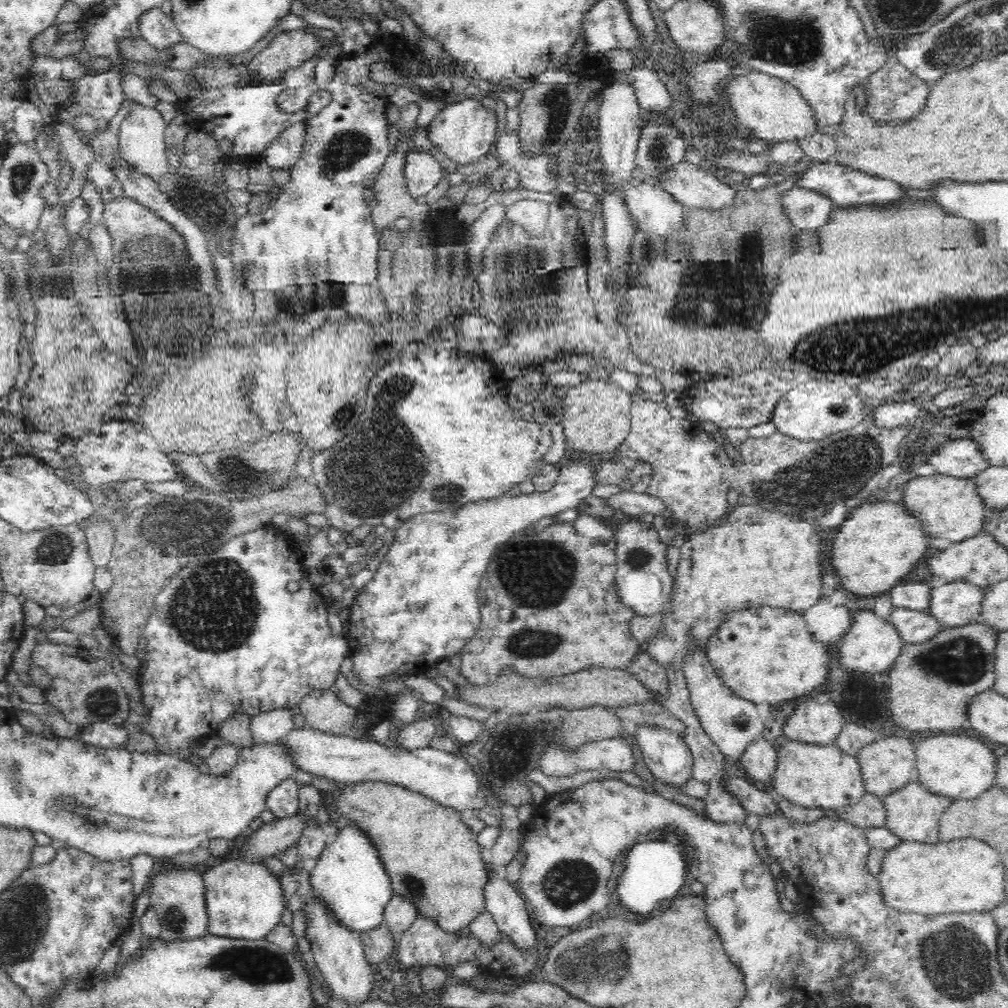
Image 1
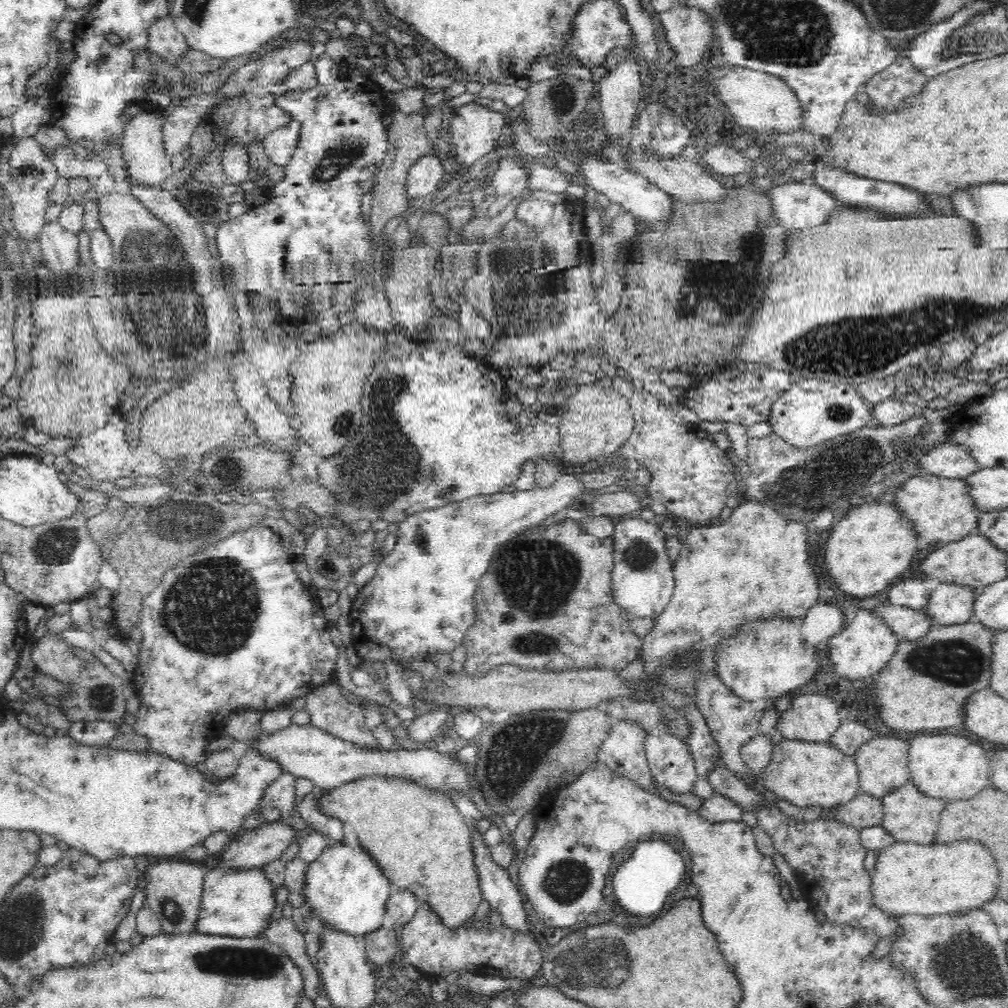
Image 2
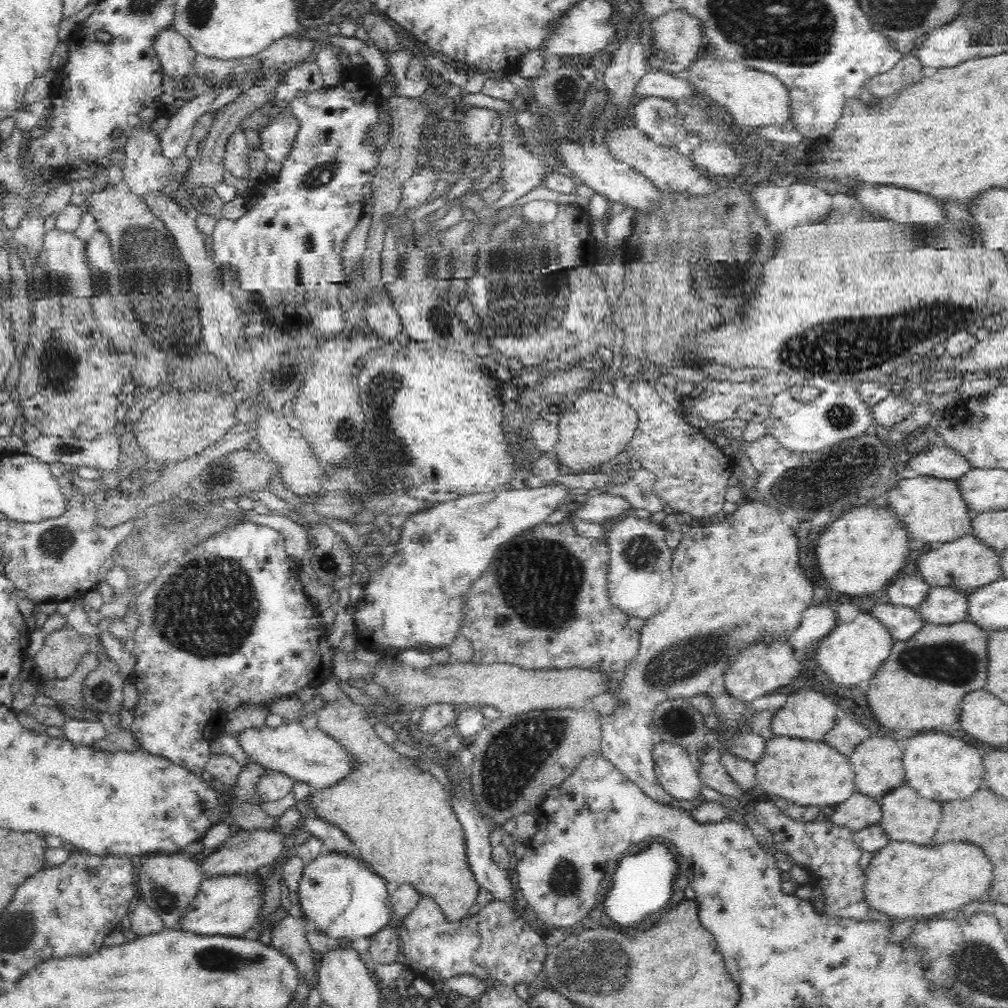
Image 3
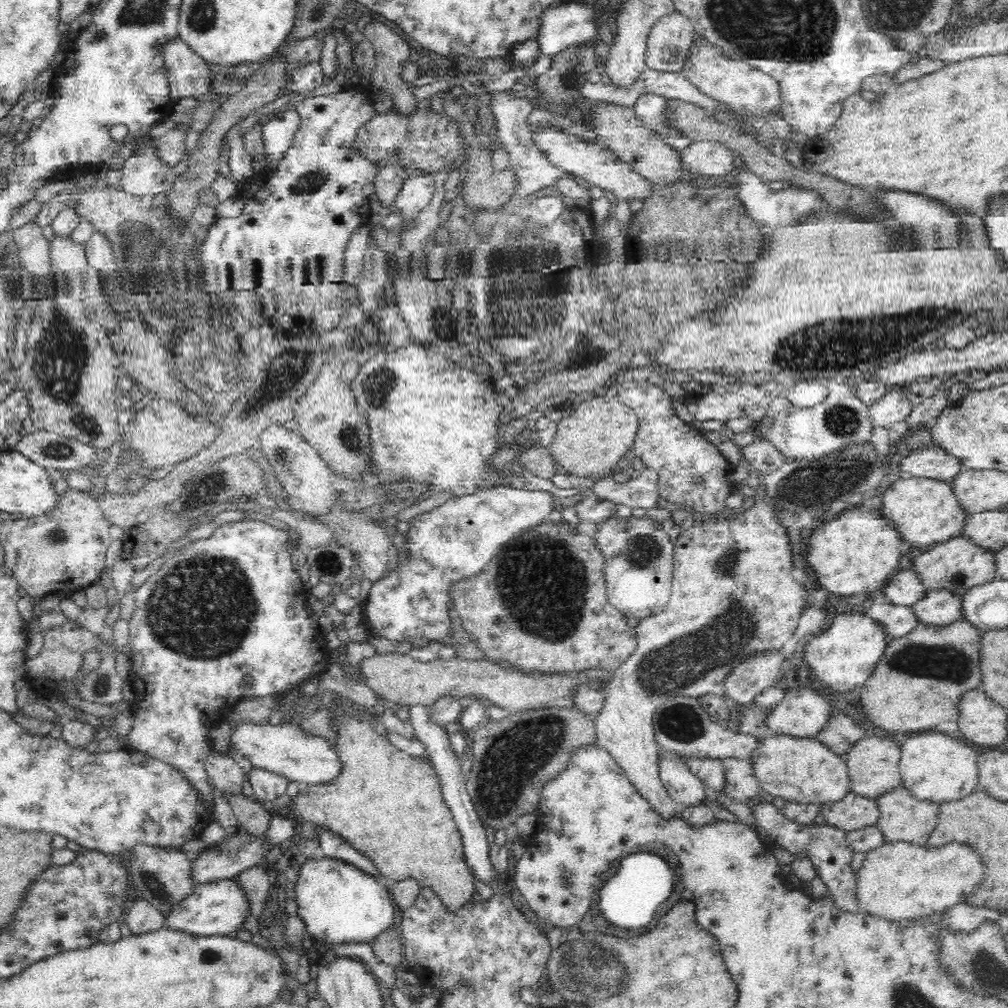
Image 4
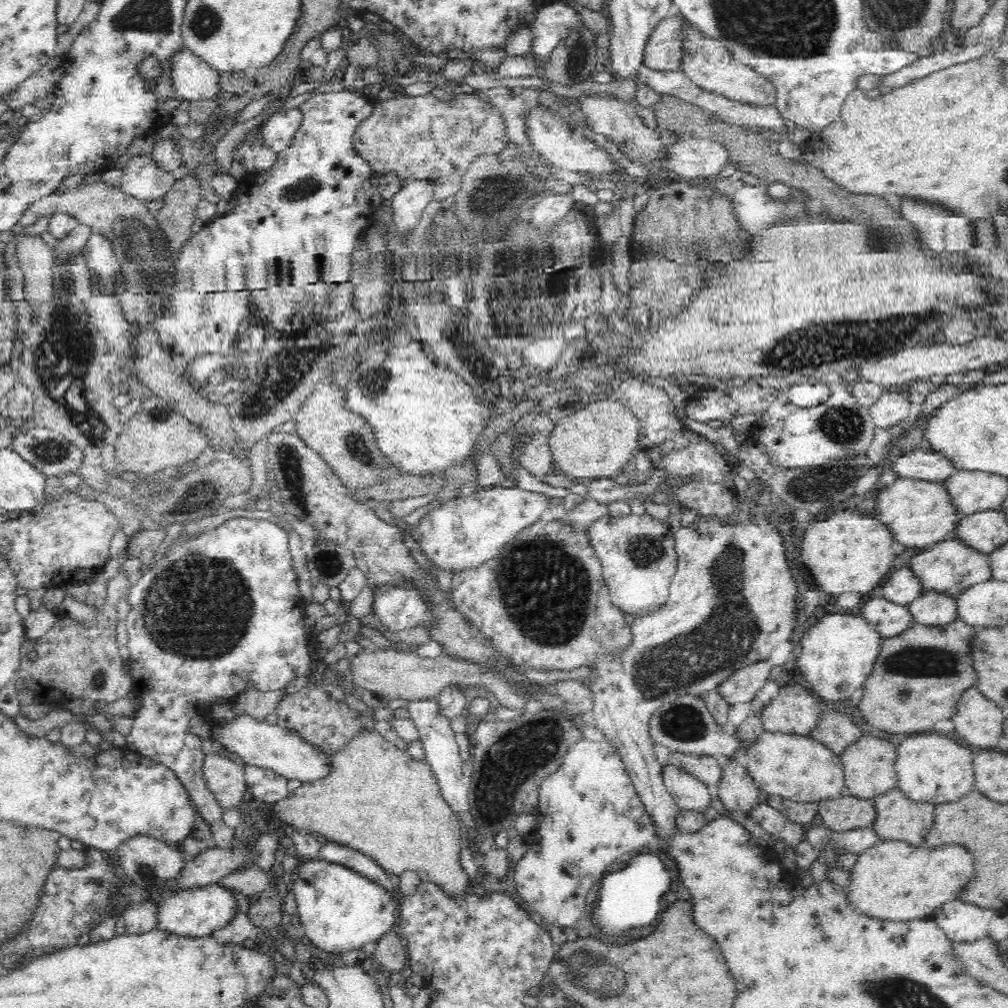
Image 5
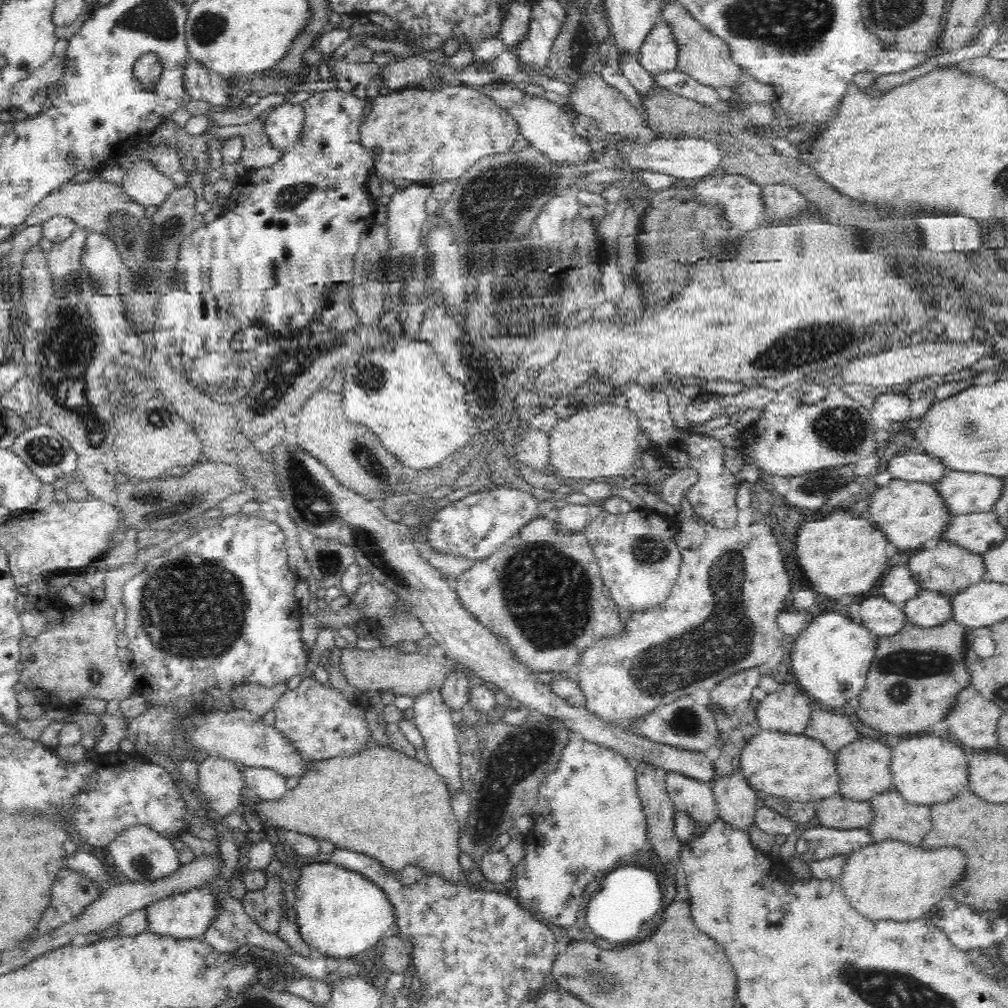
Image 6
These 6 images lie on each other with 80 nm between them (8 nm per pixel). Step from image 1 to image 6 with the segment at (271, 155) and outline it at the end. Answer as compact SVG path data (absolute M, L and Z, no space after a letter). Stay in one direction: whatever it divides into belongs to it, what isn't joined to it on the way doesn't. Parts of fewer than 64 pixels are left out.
M284 103L263 116L266 134L274 148L287 149L300 138L305 122L303 103Z

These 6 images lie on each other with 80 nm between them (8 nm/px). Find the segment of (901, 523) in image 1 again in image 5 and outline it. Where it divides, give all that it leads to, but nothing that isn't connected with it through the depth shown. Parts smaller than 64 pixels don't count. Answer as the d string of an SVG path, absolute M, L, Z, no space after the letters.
M846 510L834 512L828 520L810 524L800 542L800 556L818 590L832 596L844 592L868 594L890 570L890 544L892 536L888 536L888 530L884 530L876 518L860 518L856 512Z

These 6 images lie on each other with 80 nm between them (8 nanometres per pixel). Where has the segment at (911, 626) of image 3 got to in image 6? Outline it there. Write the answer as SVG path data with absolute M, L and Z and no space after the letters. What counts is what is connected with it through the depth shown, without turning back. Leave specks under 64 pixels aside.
M869 596L860 602L861 624L868 628L876 638L889 637L896 634L906 623L902 605L894 604L883 596Z

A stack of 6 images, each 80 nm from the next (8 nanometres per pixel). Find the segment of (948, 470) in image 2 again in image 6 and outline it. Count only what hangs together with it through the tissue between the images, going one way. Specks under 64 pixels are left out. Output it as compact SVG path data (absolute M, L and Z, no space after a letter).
M910 450L890 460L888 472L892 474L892 478L900 481L936 484L945 475L946 469L936 458L914 454Z

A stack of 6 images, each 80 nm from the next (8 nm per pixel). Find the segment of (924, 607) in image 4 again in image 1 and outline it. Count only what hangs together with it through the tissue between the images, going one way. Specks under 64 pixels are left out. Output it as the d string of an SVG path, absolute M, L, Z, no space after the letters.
M962 580L932 587L928 612L943 628L974 623L980 612L984 591Z

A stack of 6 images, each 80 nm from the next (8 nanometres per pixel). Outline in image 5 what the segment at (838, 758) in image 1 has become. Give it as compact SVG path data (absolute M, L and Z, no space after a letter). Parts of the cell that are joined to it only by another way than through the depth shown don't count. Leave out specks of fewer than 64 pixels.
M762 732L747 748L745 769L759 790L794 802L824 801L845 794L840 757L809 735Z

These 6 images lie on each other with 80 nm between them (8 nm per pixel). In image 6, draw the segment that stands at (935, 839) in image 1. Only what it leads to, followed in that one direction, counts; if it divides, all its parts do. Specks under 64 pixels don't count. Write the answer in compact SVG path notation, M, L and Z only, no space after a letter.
M894 788L867 803L873 812L868 829L874 843L896 839L906 844L920 844L932 828L930 806L906 802Z

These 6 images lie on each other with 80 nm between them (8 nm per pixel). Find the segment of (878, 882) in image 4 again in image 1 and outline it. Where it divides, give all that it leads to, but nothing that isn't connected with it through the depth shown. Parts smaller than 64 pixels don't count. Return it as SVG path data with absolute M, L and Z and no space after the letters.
M974 838L950 842L901 841L885 851L878 889L884 907L902 914L925 916L968 912L990 912L1004 897L1004 870L992 847Z

